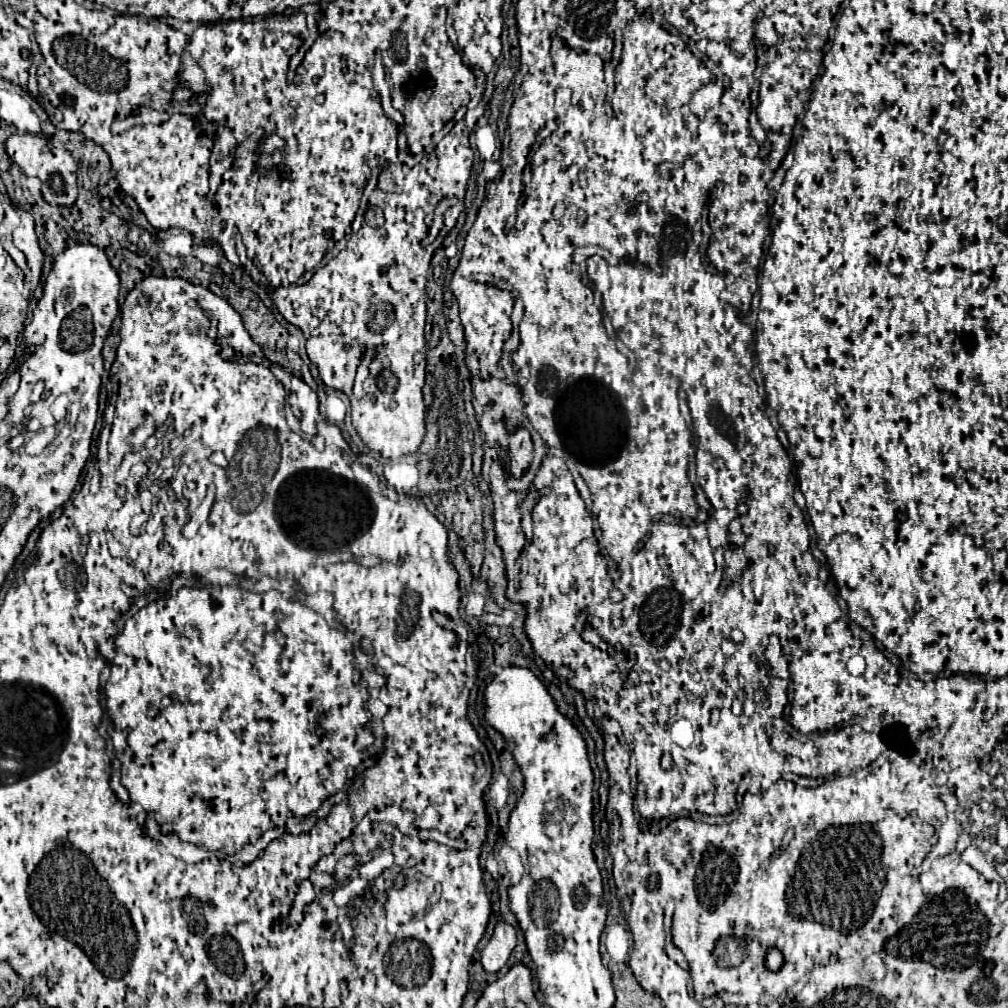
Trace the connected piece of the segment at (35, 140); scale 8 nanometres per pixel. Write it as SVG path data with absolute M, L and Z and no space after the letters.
M10 134L6 140L6 152L8 156L24 170L26 176L38 176L42 182L42 196L48 204L56 206L72 206L78 196L78 184L76 184L76 170L78 162L74 156L64 150L62 146L56 146L52 140L46 140L42 136L34 134Z

